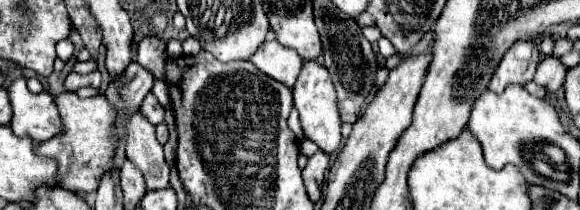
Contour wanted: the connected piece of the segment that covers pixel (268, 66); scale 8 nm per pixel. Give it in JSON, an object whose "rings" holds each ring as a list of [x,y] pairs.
{"rings":[[[266,41],[250,61],[262,73],[284,83],[290,89],[296,83],[296,77],[300,75],[300,65],[304,63],[304,59],[300,59],[294,49],[288,49],[278,41]]]}

